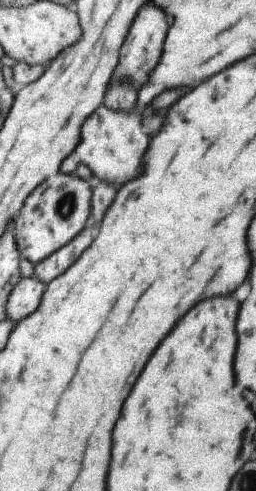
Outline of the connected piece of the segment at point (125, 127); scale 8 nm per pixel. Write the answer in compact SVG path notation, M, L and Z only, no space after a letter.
M145 84L138 90L138 105L132 112L122 112L100 106L82 126L80 145L75 149L79 162L85 164L92 173L92 179L100 179L112 185L124 185L136 177L140 177L144 167L144 155L150 147L150 137L142 125L140 117L142 109L153 103L159 94L163 93L164 85Z

